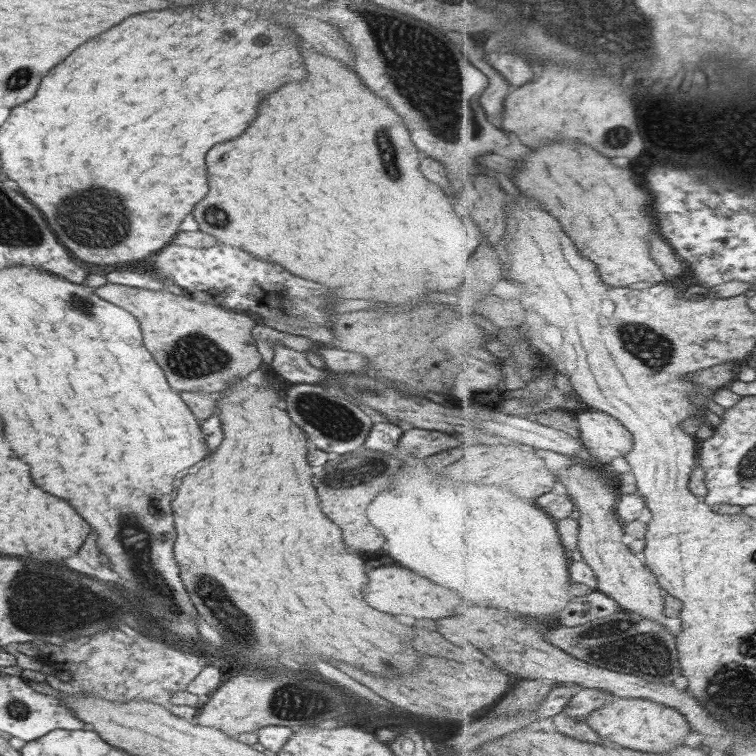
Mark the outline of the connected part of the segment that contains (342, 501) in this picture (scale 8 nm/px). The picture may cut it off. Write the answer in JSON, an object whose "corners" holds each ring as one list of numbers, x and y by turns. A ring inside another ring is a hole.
{"corners":[[381,474,376,477,370,475,367,484,357,484,357,486,349,486,349,488,323,488,323,490,317,490,321,512,325,516,329,516,329,520,333,520,341,528,343,542,347,546,353,546,353,548,363,550,363,552,375,552,383,544,383,536,379,536,379,532,365,518,365,506,369,504,369,500,373,500,373,496,377,492,383,492,387,488,387,484,389,484,389,478]]}

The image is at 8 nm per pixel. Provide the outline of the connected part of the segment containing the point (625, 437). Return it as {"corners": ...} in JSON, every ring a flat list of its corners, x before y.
{"corners":[[585,410,575,416,584,446,595,458,594,465,609,464,633,450,633,433,614,416,599,410]]}

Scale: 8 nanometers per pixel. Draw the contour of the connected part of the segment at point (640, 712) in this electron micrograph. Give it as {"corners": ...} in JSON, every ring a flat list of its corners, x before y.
{"corners":[[617,697,611,704,606,704,590,714,586,722,601,736,641,752,667,752,673,746,683,744,692,730,686,716,677,708,639,697]]}

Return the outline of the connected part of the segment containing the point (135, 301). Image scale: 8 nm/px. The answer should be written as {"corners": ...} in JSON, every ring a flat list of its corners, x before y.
{"corners":[[111,283,94,288,94,293,101,300,109,300,135,316,145,348,163,370,167,384,176,392,219,392,235,378,263,368,250,333,255,322,246,315,196,301,186,293,175,296,167,291]]}

